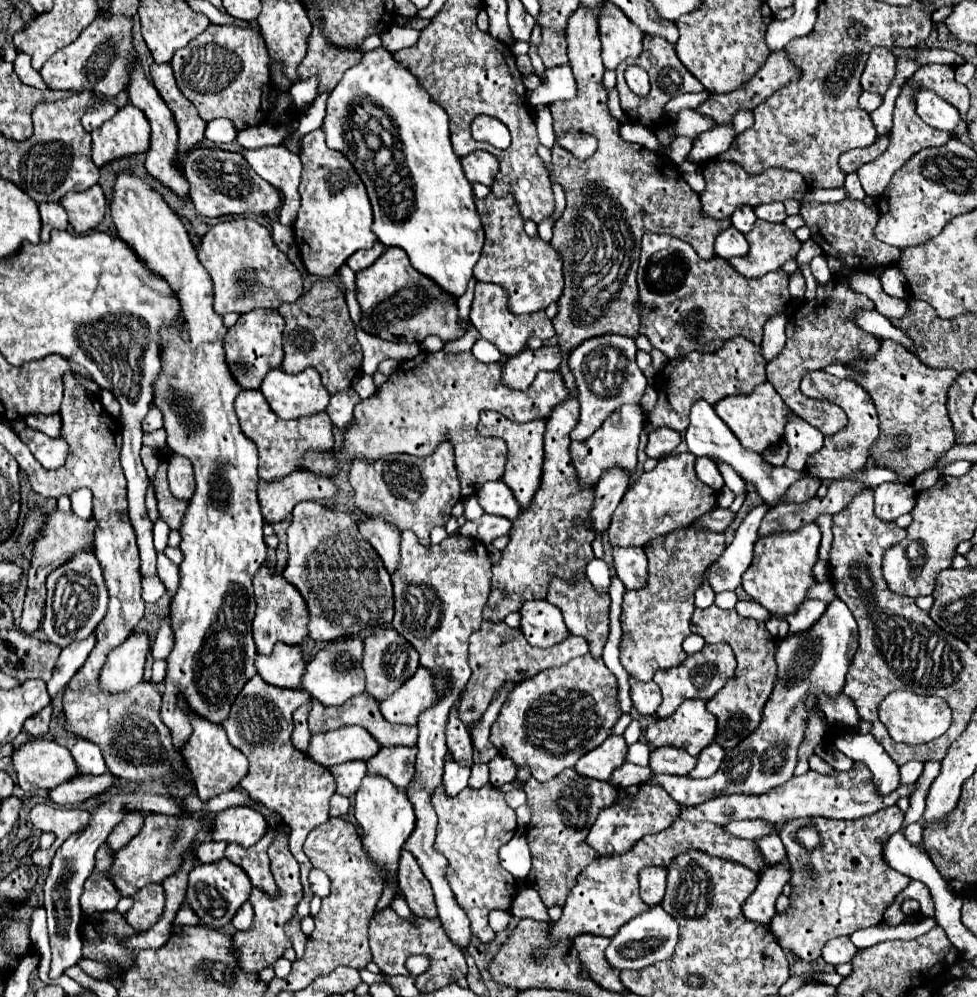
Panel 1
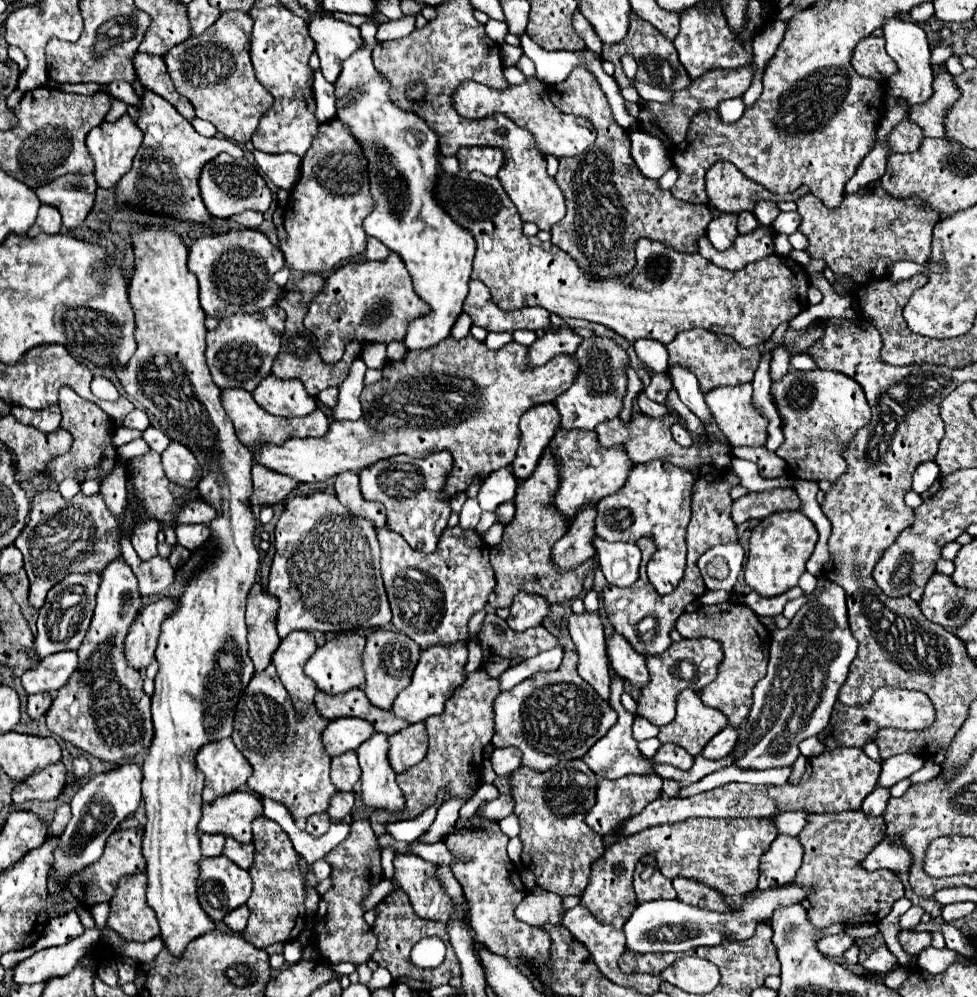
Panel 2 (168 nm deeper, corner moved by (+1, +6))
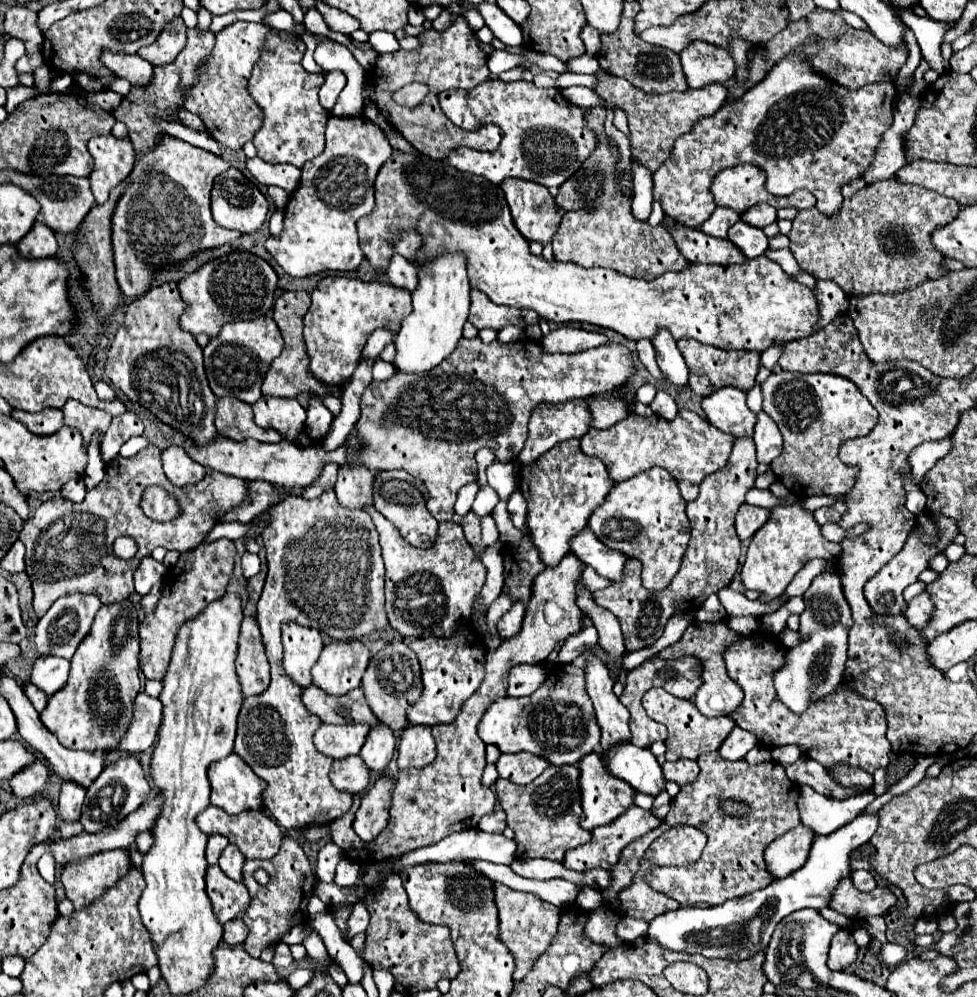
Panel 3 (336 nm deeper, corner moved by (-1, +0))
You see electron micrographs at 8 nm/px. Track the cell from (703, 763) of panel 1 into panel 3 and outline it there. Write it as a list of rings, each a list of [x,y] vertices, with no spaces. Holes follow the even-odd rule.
[[[735,726],[733,732],[727,736],[727,740],[721,744],[719,748],[719,754],[725,758],[725,760],[741,760],[745,758],[745,754],[757,744],[757,738],[755,734]]]

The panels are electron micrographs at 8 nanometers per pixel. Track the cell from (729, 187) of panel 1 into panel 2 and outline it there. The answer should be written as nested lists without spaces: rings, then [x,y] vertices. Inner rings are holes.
[[[717,162],[707,172],[707,196],[709,204],[715,206],[719,212],[741,212],[753,210],[759,200],[797,200],[809,192],[807,186],[801,186],[789,194],[773,194],[761,184],[749,180],[743,172],[739,172],[729,162]]]

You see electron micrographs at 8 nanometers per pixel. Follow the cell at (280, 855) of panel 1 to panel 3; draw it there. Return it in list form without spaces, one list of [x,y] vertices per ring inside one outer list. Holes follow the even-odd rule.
[[[283,838],[281,850],[271,860],[245,860],[243,866],[243,884],[247,886],[251,894],[251,904],[243,914],[243,922],[249,928],[249,936],[243,944],[245,952],[249,952],[253,958],[259,958],[261,952],[267,948],[269,942],[281,938],[289,928],[307,924],[307,902],[315,890],[315,874],[311,872],[311,864],[307,856],[301,850],[301,844],[293,838]],[[257,868],[265,868],[271,876],[271,882],[267,886],[261,886],[255,882],[253,872]]]

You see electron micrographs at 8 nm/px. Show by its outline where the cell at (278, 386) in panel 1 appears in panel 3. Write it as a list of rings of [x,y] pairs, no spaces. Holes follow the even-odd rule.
[[[263,396],[253,404],[255,424],[261,428],[273,428],[283,440],[297,444],[297,436],[303,432],[305,408],[295,398],[273,398]]]

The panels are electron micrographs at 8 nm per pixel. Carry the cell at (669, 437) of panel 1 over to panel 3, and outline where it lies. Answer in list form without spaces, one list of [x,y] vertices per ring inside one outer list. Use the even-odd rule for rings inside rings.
[[[679,410],[673,420],[665,420],[655,414],[649,418],[629,414],[627,418],[623,418],[623,422],[617,422],[607,430],[589,430],[579,440],[579,444],[585,454],[599,458],[607,466],[609,478],[613,482],[629,480],[653,466],[665,468],[679,482],[683,500],[691,502],[697,498],[703,478],[727,464],[733,448],[733,436],[717,430],[691,410]]]

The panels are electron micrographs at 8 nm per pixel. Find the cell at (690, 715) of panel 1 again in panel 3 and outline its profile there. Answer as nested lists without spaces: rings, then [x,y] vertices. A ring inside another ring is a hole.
[[[655,688],[649,690],[643,696],[643,708],[647,712],[649,718],[653,718],[655,722],[661,722],[667,726],[669,736],[665,740],[667,746],[667,760],[681,760],[681,758],[689,758],[689,760],[697,760],[699,754],[705,752],[715,752],[719,750],[719,746],[723,744],[723,740],[729,736],[729,732],[735,728],[735,720],[731,716],[719,716],[719,718],[707,718],[703,716],[697,706],[691,700],[683,700],[683,698],[675,698],[669,692],[665,692],[663,688]]]

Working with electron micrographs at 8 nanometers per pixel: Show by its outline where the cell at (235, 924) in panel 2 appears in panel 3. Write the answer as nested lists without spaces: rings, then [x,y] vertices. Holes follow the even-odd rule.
[[[235,918],[235,920],[227,922],[227,924],[223,926],[223,930],[225,930],[223,942],[227,942],[229,946],[243,944],[245,938],[247,938],[247,934],[249,934],[249,930],[247,930],[247,926],[245,926],[245,922],[243,922],[241,918]]]

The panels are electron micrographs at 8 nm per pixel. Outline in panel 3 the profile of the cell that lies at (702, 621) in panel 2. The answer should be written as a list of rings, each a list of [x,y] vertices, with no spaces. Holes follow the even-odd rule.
[[[723,620],[717,624],[689,624],[679,642],[675,642],[673,646],[659,652],[659,656],[665,660],[695,656],[701,662],[701,666],[703,666],[699,672],[701,686],[693,696],[693,704],[701,710],[703,716],[709,716],[709,718],[711,716],[729,716],[743,700],[743,690],[739,686],[735,686],[735,682],[727,676],[725,662],[723,662],[723,648],[729,646],[731,642],[735,642],[737,638],[739,638],[739,634],[731,632]]]

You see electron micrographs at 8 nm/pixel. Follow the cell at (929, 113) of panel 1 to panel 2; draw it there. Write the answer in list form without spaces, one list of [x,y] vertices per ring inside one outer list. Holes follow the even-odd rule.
[[[889,18],[883,24],[883,32],[885,32],[885,42],[887,42],[885,48],[887,48],[889,56],[899,66],[899,70],[893,76],[889,76],[889,80],[885,84],[885,92],[907,100],[909,106],[917,106],[917,104],[927,102],[933,96],[933,68],[929,62],[931,48],[927,42],[927,34],[915,22],[901,20],[901,18]]]

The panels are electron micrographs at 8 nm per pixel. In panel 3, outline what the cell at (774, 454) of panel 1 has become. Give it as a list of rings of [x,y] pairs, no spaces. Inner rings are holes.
[[[765,412],[757,414],[753,442],[757,446],[757,462],[761,464],[771,464],[783,450],[783,438],[779,434],[779,428],[771,418],[767,418]]]

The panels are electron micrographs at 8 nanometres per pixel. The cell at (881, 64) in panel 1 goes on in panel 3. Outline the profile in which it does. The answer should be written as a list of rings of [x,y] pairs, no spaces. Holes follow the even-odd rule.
[[[815,8],[807,18],[791,22],[781,34],[775,34],[775,38],[771,38],[769,42],[765,42],[757,48],[763,48],[763,50],[755,50],[755,56],[749,62],[747,82],[737,84],[735,78],[731,78],[727,82],[727,90],[729,90],[727,102],[741,98],[747,90],[751,90],[755,84],[759,84],[777,62],[781,62],[789,54],[801,54],[817,74],[821,74],[823,78],[827,76],[831,82],[835,82],[843,88],[849,88],[849,90],[857,90],[861,86],[867,86],[867,84],[873,84],[879,80],[895,80],[899,68],[907,60],[905,46],[899,46],[899,50],[891,50],[891,48],[883,46],[883,42],[879,42],[869,30],[851,28],[843,20],[841,14],[827,12],[821,8]]]

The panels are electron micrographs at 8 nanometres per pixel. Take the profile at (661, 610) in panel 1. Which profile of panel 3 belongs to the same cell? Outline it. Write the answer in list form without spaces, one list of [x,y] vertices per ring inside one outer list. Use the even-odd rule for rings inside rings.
[[[735,438],[727,466],[723,470],[717,470],[715,474],[709,474],[705,482],[699,484],[699,496],[685,508],[687,518],[691,522],[691,538],[683,554],[683,564],[667,586],[667,590],[651,592],[643,588],[641,562],[627,560],[623,578],[619,582],[593,592],[595,602],[619,618],[627,652],[651,646],[663,634],[663,628],[673,614],[689,610],[695,600],[701,604],[705,596],[715,594],[723,586],[729,586],[737,572],[741,554],[741,540],[737,538],[733,520],[739,506],[745,502],[745,494],[753,488],[753,482],[757,478],[755,470],[755,442],[751,438]]]

